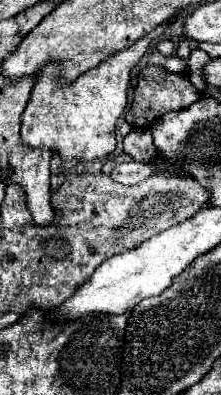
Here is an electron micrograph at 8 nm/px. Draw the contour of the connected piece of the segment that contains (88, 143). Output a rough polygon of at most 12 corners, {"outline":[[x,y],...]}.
{"outline":[[172,20],[74,82],[46,64],[22,140],[62,160],[116,148],[130,72]]}

